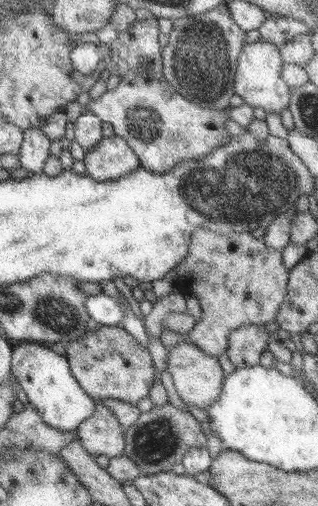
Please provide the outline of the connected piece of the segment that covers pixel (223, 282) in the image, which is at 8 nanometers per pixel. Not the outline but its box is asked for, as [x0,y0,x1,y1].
[161,228,290,356]

